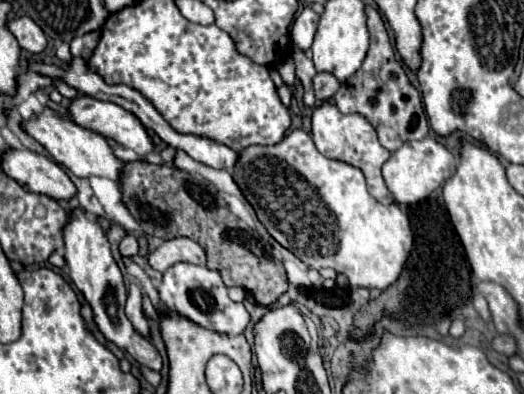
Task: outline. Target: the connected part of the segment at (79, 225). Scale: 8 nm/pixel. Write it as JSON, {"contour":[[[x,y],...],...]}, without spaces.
{"contour":[[[75,208],[69,212],[69,220],[63,228],[63,240],[65,240],[65,262],[69,268],[69,278],[91,304],[95,312],[95,322],[99,330],[105,334],[105,338],[115,342],[121,350],[127,350],[129,354],[157,354],[157,366],[163,366],[163,360],[157,348],[149,344],[143,336],[139,336],[125,316],[127,288],[123,282],[123,274],[111,254],[109,240],[103,228],[99,226],[99,222],[89,220],[83,208]]]}

